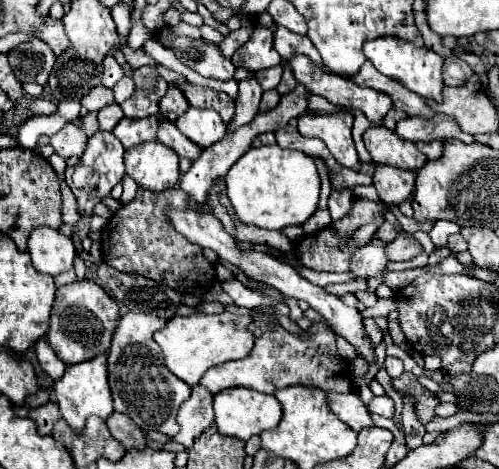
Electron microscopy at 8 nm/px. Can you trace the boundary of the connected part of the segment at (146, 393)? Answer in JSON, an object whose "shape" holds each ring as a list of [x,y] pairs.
{"shape":[[[134,312],[122,314],[118,318],[118,326],[112,336],[112,346],[108,350],[108,382],[116,412],[130,416],[144,432],[158,430],[168,436],[174,436],[178,432],[178,408],[184,400],[188,400],[192,388],[164,366],[160,346],[152,338],[152,334],[164,326],[164,318]]]}

